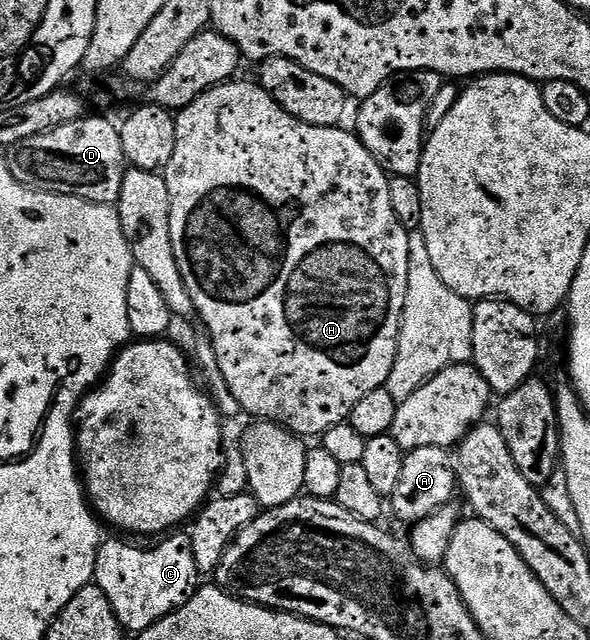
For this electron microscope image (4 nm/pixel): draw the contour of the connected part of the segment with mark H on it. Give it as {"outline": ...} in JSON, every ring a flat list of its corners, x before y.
{"outline":[[232,79,222,85,215,85,209,91,205,91,193,103,189,103,184,109,178,110,175,126,177,127,177,147,173,147,173,159,169,159,165,176,169,187,169,203,171,204,171,234,173,235,173,255,177,255,177,267,181,267,181,279,185,279,185,287,193,299,193,307,198,320,203,320,203,325,207,328,206,336,211,345,215,348,217,363,221,367,221,375,225,375,225,383,229,383,229,391,237,399,240,410,244,414,248,413,251,419,260,421,272,421,275,425,280,425,282,429,287,429,300,439,307,437,318,438,320,435,329,432,333,426,342,425,350,418,353,407,369,391,377,391,384,388,389,379,389,371,393,371,393,363,397,355,399,346,399,328,403,322,403,308,405,307,405,295,407,294,407,284,409,283,409,239,411,233,397,219,393,211,393,202,390,198,389,175,369,155,369,151,359,142,358,136,346,128,330,125,329,127,313,127,309,123,301,123,293,115,289,115,278,105,273,98,267,94,262,85,251,81,239,81]]}

